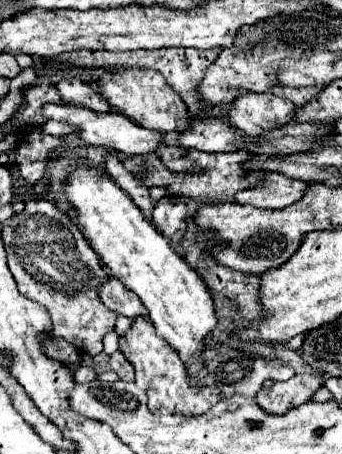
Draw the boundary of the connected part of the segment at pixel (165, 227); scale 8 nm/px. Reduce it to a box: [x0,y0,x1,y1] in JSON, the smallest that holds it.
[153,197,187,243]

